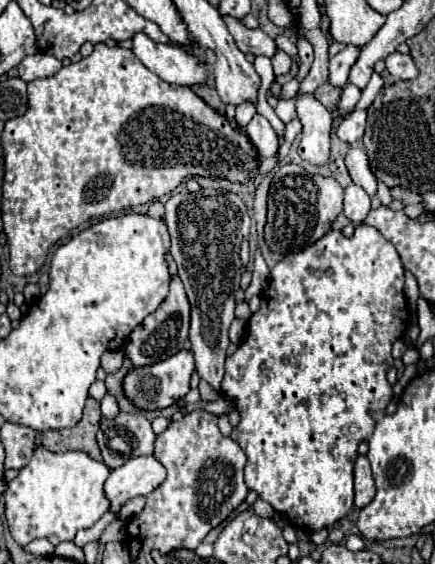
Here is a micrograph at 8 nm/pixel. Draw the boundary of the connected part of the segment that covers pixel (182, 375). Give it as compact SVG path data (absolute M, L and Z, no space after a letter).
M181 350L171 358L149 364L145 368L131 368L123 378L123 392L131 400L131 404L141 410L161 410L171 404L177 404L189 392L189 378L193 372L195 372L193 354Z

